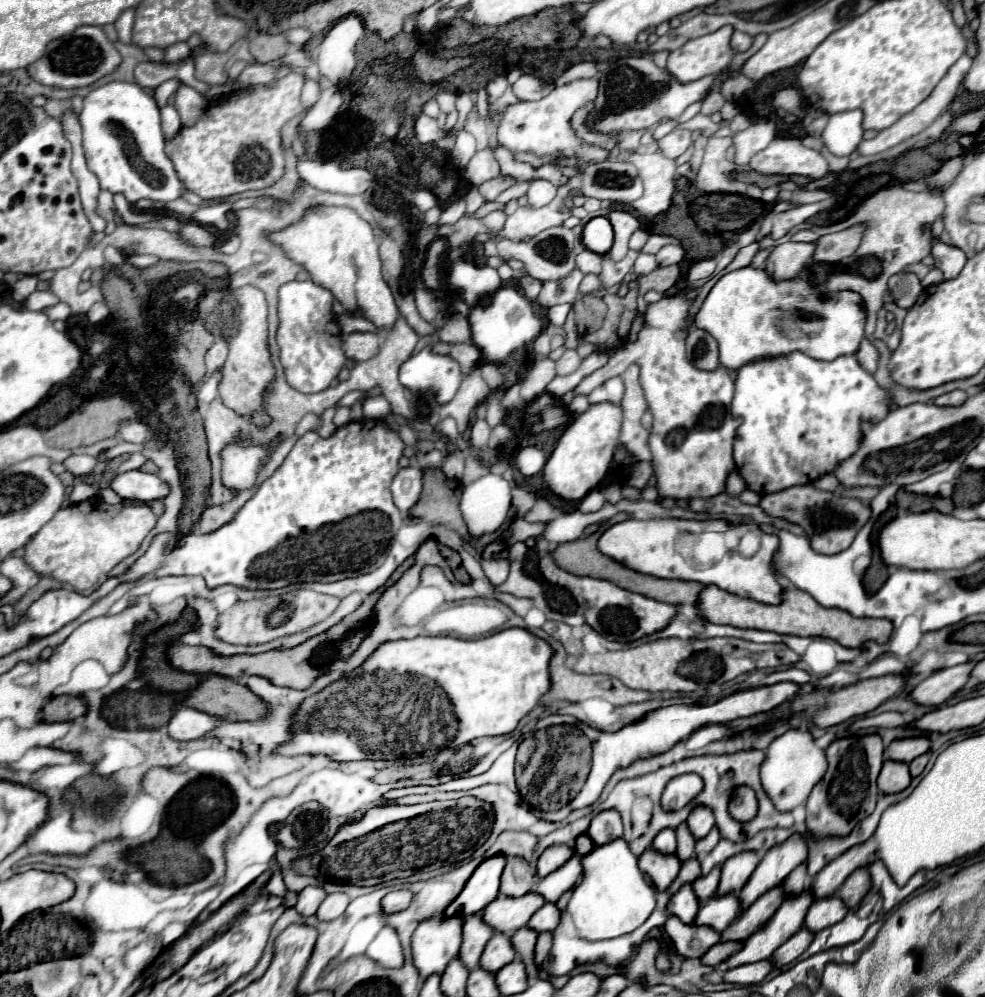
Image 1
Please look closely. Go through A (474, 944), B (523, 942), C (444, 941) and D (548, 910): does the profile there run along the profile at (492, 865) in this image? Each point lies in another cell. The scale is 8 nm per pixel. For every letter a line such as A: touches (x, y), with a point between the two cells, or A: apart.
A: touches (471, 913)
B: apart
C: touches (451, 916)
D: apart

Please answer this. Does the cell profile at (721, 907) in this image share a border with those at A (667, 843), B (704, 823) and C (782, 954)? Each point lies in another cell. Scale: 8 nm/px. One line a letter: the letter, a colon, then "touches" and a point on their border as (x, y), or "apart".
A: apart
B: apart
C: apart

